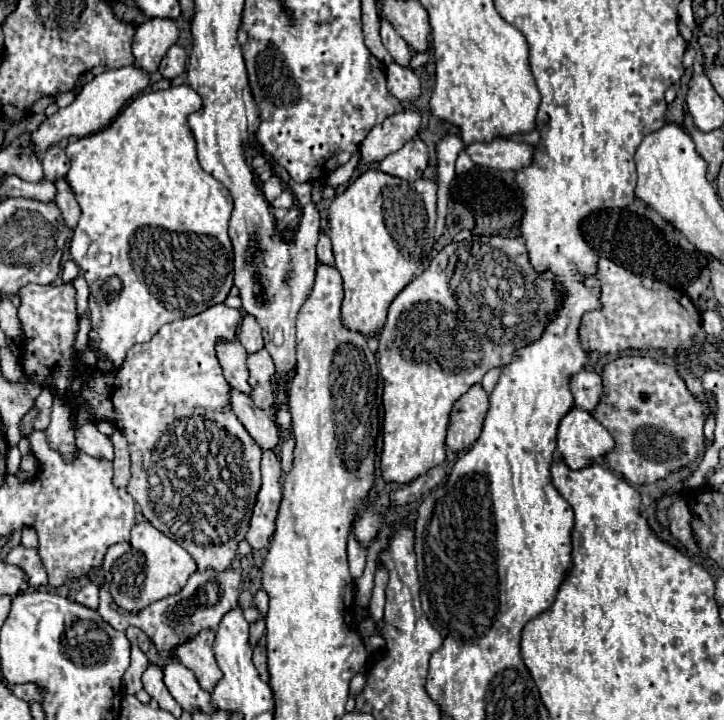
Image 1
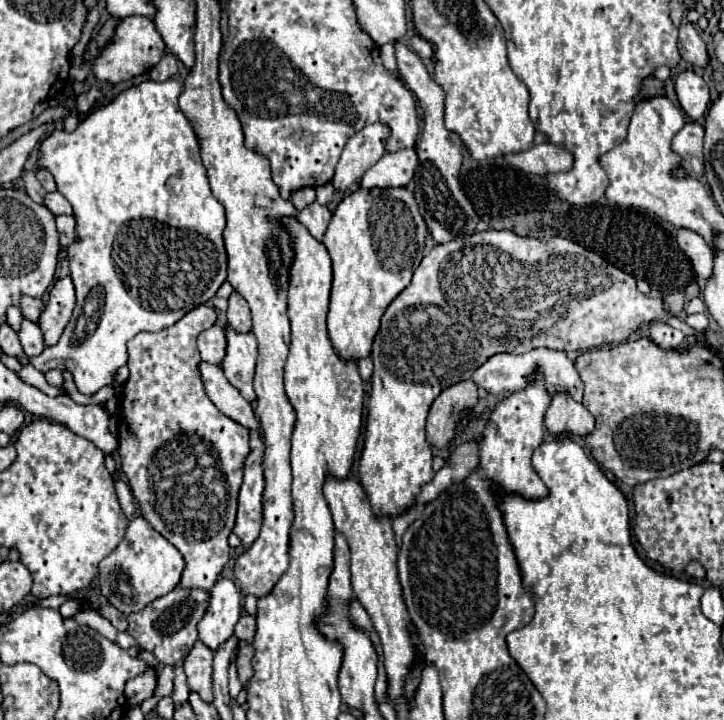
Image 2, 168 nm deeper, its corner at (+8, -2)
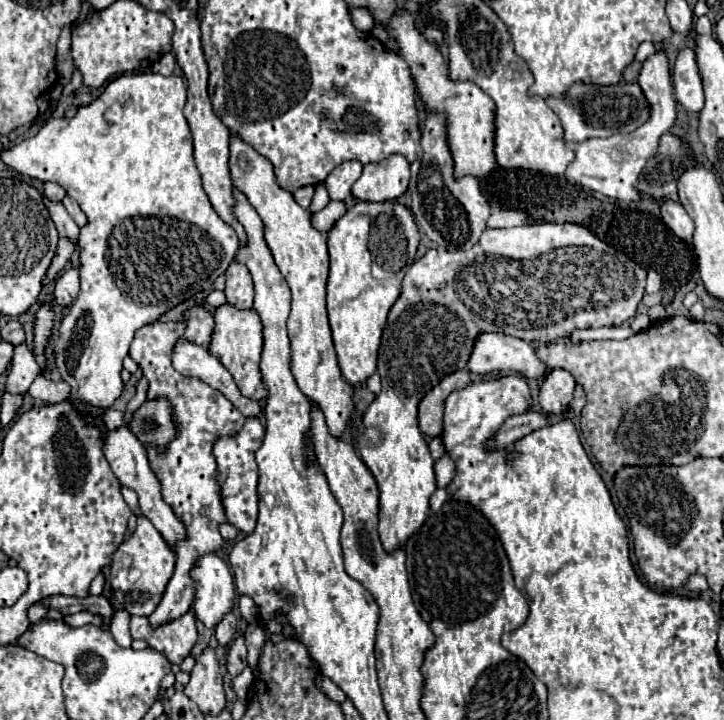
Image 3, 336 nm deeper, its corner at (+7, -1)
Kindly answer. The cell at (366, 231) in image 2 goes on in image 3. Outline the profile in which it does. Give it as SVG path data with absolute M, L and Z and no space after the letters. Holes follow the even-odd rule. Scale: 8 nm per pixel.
M399 201L353 205L329 231L331 269L327 279L327 311L333 343L343 379L359 387L377 371L377 351L387 313L401 293L401 281L409 263L413 265L419 245L419 231L411 211ZM375 249L375 267L371 251Z

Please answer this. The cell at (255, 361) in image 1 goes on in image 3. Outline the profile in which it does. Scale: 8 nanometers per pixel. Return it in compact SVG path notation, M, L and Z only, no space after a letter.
M223 303L213 311L215 317L215 329L211 335L211 343L209 343L209 353L215 355L225 369L233 375L239 391L253 399L253 401L261 401L267 397L267 387L263 383L263 375L259 369L259 361L261 361L261 351L263 351L263 325L261 319L257 315L255 309L237 309L231 303Z

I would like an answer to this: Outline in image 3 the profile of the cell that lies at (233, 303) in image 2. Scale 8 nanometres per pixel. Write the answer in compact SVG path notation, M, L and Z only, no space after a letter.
M233 259L233 263L225 271L225 277L227 277L227 285L225 285L227 301L239 309L253 307L255 289L253 289L253 279L249 269L237 259Z

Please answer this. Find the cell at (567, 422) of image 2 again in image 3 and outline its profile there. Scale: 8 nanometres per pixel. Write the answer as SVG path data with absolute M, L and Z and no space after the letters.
M551 369L539 389L539 405L547 415L561 415L573 399L575 379L565 369Z

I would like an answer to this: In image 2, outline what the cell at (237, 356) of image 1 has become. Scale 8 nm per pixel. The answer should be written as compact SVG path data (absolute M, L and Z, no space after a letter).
M212 326L208 330L204 330L204 334L200 334L198 338L198 350L204 362L210 364L222 364L224 354L226 354L226 332L220 326Z

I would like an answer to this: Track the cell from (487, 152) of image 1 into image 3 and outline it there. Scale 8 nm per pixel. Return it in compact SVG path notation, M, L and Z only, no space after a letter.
M655 51L651 57L647 57L643 61L639 85L641 85L641 89L651 105L651 119L627 135L617 133L617 135L607 137L607 139L589 139L589 141L583 141L581 145L567 143L569 149L575 151L575 161L565 171L567 179L573 179L573 181L581 183L583 187L599 191L605 197L613 197L613 199L621 199L621 201L651 199L651 197L643 197L641 193L637 193L635 183L637 183L641 169L645 167L645 161L657 151L659 137L671 129L671 125L675 123L675 115L677 115L677 111L675 111L677 101L673 95L669 59L667 59L665 51Z

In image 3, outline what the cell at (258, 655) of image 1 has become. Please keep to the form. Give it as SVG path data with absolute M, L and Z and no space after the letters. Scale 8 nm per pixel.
M237 637L225 651L225 665L227 665L227 671L231 677L239 675L245 667L247 667L247 649L245 649L245 643L243 643L243 637Z

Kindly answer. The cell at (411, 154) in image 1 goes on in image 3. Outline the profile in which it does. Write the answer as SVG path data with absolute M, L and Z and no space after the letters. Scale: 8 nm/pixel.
M389 155L375 165L367 163L351 193L359 201L393 201L407 191L409 177L409 161L401 155Z

